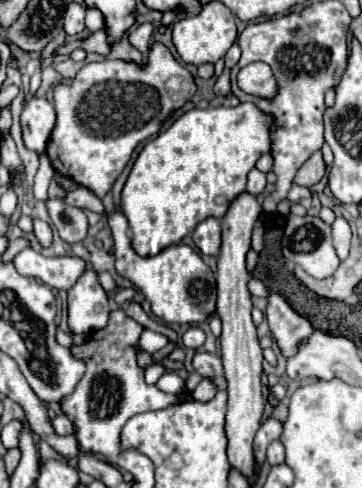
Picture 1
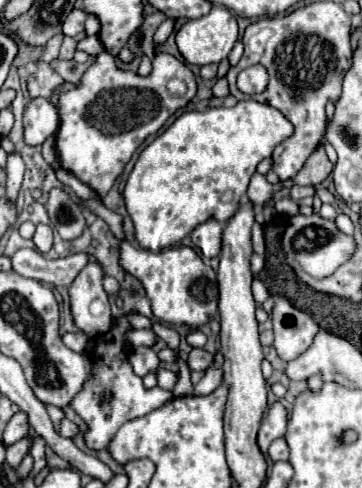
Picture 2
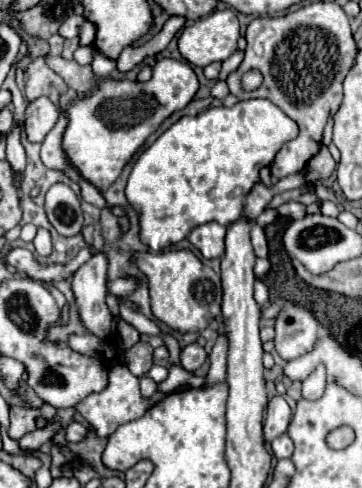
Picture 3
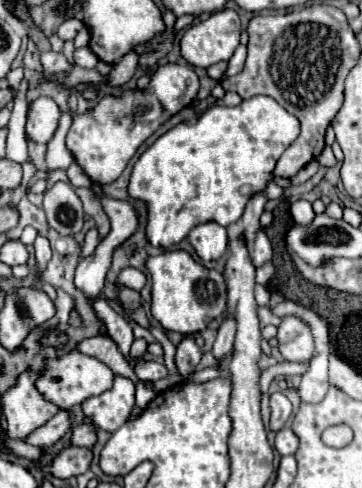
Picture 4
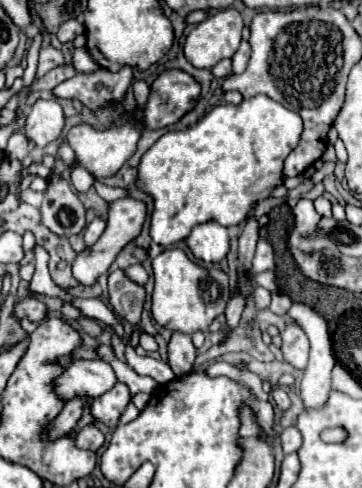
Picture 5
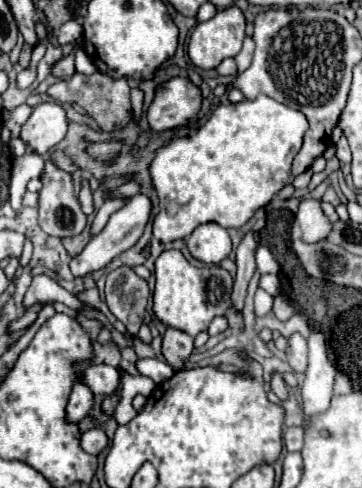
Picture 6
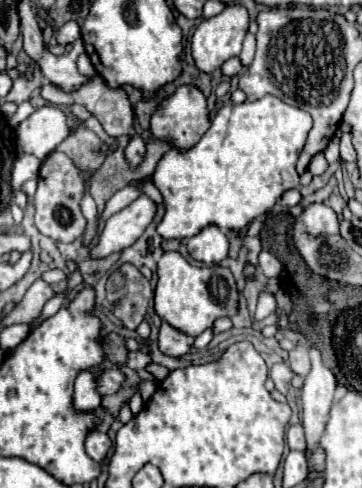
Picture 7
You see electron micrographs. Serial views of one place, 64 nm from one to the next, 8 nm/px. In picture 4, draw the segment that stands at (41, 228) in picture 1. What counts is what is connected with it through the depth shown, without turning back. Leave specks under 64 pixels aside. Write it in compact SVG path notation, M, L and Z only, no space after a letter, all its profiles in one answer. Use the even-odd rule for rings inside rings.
M38 234L38 238L34 240L34 248L36 248L36 260L38 260L38 270L36 270L36 274L42 274L42 268L46 266L46 262L48 262L50 256L52 256L50 242L46 240L46 236Z

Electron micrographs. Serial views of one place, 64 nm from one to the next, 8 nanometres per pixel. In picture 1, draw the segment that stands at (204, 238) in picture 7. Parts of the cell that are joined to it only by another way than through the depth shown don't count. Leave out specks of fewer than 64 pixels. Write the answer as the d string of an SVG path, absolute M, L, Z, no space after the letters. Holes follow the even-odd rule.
M218 218L202 220L196 226L196 230L192 234L192 240L200 248L202 254L216 256L220 252L220 220Z

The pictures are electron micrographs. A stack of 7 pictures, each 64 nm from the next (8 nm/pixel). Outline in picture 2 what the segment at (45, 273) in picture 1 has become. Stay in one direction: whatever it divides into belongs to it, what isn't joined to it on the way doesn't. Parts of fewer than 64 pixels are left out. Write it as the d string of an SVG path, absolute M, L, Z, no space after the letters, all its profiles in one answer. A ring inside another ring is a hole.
M22 248L12 256L12 268L20 276L34 278L38 282L48 282L52 286L70 286L86 264L86 254L72 254L66 258L48 260L32 248Z

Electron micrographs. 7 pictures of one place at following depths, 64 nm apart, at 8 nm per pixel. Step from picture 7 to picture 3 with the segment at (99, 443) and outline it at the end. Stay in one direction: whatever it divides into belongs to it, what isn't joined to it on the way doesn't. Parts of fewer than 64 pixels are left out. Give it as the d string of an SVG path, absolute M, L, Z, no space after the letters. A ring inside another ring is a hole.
M70 422L70 424L66 424L64 434L66 434L68 442L80 442L86 436L86 428L82 424L78 424L78 422Z

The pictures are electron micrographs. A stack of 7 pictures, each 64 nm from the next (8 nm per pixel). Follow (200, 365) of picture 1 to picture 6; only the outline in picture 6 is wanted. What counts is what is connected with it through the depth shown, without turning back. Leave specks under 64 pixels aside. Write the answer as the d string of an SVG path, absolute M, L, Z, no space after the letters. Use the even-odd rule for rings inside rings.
M176 328L166 330L164 344L162 344L162 354L164 354L166 362L174 368L174 372L184 368L192 350L194 350L194 344L192 344L190 334L186 334L182 330L176 330Z

